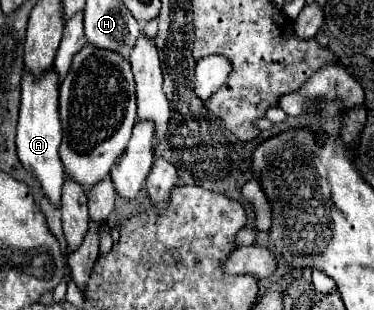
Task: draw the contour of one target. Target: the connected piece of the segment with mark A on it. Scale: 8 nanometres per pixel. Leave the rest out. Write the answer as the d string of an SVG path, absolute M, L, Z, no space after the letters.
M49 69L43 79L31 79L29 73L23 73L23 89L21 89L21 109L19 109L19 125L17 125L17 157L21 165L37 177L45 197L51 205L61 205L61 187L65 181L65 169L59 159L59 145L61 145L61 121L57 111L57 97L59 97L57 75Z

